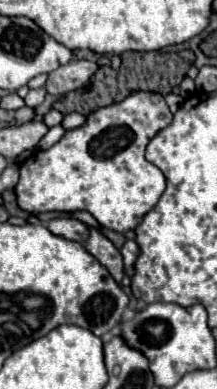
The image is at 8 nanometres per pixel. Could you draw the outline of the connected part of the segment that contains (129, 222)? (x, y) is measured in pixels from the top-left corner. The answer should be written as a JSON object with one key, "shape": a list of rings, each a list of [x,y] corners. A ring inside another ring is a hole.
{"shape":[[[146,91],[132,93],[120,103],[90,113],[84,127],[66,131],[66,135],[56,145],[52,145],[46,151],[36,151],[30,159],[26,159],[20,165],[20,181],[16,185],[16,197],[20,209],[30,213],[88,211],[106,229],[118,233],[126,233],[134,229],[164,193],[166,179],[156,165],[144,159],[144,149],[150,143],[150,139],[170,123],[172,123],[172,113],[164,103],[164,97]]]}

